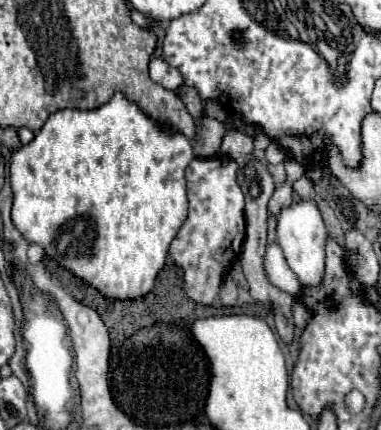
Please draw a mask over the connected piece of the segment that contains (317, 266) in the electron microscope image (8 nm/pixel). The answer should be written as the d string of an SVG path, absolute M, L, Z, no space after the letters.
M301 199L297 203L281 207L277 213L277 243L281 245L289 267L305 285L319 285L325 267L325 239L327 229L323 225L319 207L313 199Z

